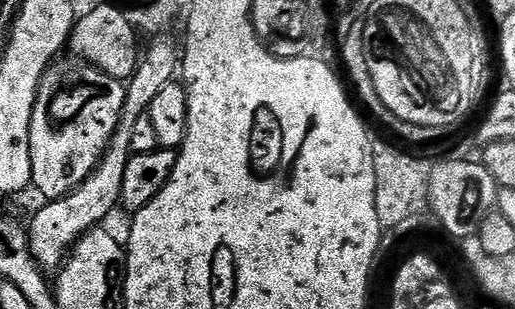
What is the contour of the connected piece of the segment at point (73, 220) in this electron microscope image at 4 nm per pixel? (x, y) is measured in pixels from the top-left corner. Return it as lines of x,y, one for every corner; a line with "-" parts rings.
158,37
150,48
145,48
137,69
126,83
126,100
124,109
120,109
117,127
110,138
102,159
96,169
75,191
69,191
62,199
43,202
42,208
28,223
30,249
39,267
46,273
54,273
63,266
73,246
88,231
93,231
117,208
122,201
125,166
130,160
132,149
132,132
136,120
148,114
152,97
164,89
164,85
175,82
180,71
180,51
173,47
169,38

